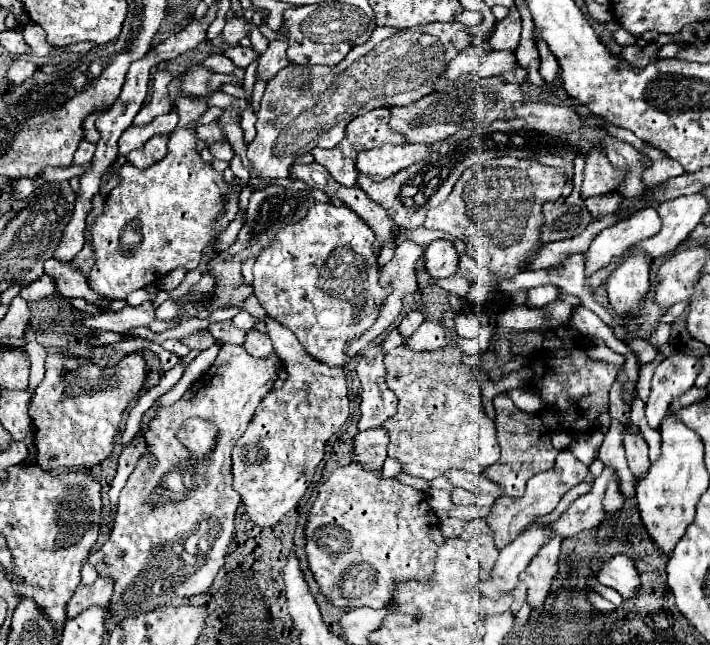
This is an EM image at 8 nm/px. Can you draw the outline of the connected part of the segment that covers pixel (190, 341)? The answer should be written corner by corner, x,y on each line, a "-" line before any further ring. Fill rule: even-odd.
196,332
196,334
188,336
188,338
184,338
184,342
186,342
192,350
206,350
208,346
212,346
214,338
204,338
204,336
200,336
200,334

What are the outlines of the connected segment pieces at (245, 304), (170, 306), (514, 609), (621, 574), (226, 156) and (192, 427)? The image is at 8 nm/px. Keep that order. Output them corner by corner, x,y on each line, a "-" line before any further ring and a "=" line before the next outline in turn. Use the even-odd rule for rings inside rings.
252,293
242,302
241,307
243,310
252,315
255,325
260,322
260,320
265,320
266,318
266,312
260,305
254,293
=
166,300
166,302
162,302
160,308
156,310
156,316
158,316
160,320
170,320
170,318
174,318
176,314
178,314
178,306
176,306
174,300
=
522,581
518,582
515,589
512,591
512,596
513,603
511,605
510,612
516,615
527,597
527,587
=
616,554
608,562
604,562
596,578
600,580
600,584
618,590
624,598
634,596
636,588
640,586
640,578
634,568
634,560
630,560
624,554
=
228,142
214,144
214,146
210,148
210,152
212,152
212,156
218,158
218,160
226,160
226,162
230,162
230,160
234,158
234,150
232,150
232,146
230,146
=
192,418
192,420
186,420
186,424
180,428
178,438
198,460
204,460
214,446
216,428
204,420

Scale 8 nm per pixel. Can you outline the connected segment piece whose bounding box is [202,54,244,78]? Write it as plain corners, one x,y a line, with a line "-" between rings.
224,54
208,56
208,58
204,58
202,62
204,62
206,66
210,66
210,68
214,68
216,72
224,72
224,74
236,74
238,78
242,78
242,76
244,76
244,70
242,70
242,68
236,68
236,66
232,64
232,60
228,60

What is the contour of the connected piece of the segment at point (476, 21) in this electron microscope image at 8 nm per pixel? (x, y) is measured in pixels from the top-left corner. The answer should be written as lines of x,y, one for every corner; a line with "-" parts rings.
464,11
455,16
456,22
462,22
467,26
479,25
482,22
482,15
476,11

